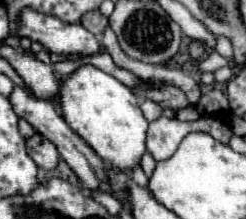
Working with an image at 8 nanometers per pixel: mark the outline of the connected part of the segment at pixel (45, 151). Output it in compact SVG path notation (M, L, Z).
M41 133L27 139L27 153L39 167L47 167L47 171L53 171L59 165L57 147L49 139L41 137Z

